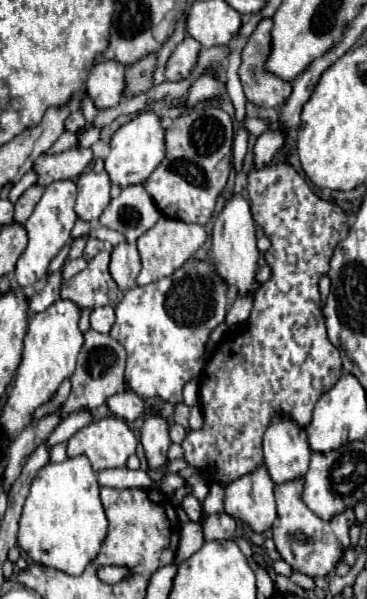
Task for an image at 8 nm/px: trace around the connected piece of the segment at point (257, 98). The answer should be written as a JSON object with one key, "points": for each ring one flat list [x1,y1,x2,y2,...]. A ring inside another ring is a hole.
{"points":[[271,19,259,21,257,29,243,47,241,67,239,67,239,79,243,83,245,97,251,103,263,107,277,107,291,93,289,83,281,81,279,77,263,69,263,63,269,57,271,49,271,25,273,25]]}

